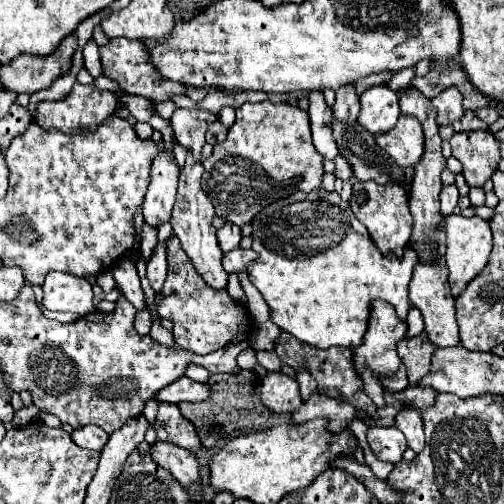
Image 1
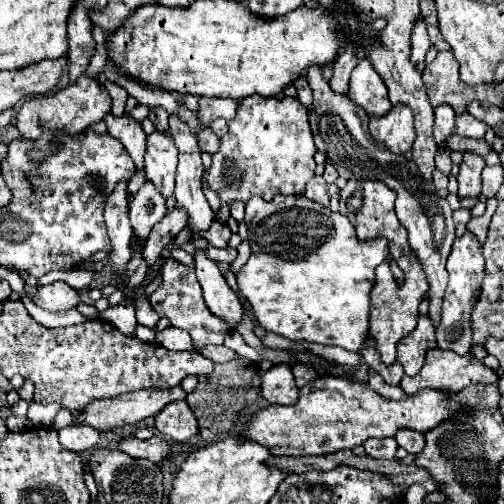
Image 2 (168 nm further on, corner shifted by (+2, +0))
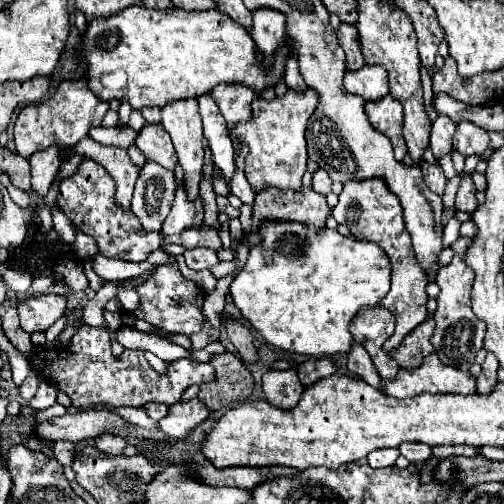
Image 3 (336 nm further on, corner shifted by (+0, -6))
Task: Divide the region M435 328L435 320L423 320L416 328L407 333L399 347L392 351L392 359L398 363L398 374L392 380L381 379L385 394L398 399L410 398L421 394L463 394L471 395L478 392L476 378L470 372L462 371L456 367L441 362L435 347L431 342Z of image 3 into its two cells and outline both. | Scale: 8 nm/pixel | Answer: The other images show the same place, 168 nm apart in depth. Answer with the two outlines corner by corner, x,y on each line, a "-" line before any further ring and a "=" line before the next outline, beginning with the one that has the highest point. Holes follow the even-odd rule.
423,320
416,328
407,333
399,347
392,351
392,359
402,369
417,369
422,365
423,359
435,352
431,342
435,328
435,320
=
436,352
428,355
417,369
399,369
392,380
381,379
385,394
398,399
421,394
463,394
478,392
470,372
441,362

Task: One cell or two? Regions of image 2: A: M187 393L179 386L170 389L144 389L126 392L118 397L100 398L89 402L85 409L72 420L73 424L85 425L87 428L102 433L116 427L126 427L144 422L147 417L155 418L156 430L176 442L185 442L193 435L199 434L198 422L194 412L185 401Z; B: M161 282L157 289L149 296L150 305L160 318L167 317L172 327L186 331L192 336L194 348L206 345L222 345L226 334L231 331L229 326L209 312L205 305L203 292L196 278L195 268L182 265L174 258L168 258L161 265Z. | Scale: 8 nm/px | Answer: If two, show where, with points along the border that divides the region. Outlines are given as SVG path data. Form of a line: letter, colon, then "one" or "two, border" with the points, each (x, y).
A: two, border (184, 400), (178, 399), (169, 402), (155, 417)
B: one

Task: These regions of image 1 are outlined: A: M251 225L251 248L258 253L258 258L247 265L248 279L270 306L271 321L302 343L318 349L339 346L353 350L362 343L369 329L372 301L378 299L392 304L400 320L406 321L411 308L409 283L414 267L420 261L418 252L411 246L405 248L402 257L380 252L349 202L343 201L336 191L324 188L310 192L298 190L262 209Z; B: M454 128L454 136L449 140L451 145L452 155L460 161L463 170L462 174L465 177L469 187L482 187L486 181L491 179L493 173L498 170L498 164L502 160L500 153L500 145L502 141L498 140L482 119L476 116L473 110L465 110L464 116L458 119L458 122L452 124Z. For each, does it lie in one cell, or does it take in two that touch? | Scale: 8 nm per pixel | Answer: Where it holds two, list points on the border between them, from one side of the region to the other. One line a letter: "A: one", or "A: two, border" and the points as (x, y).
A: one
B: two, border (486, 128), (471, 130), (456, 132)

